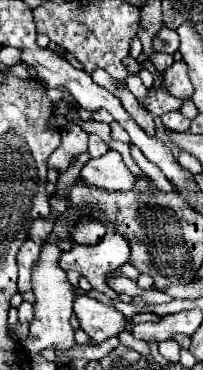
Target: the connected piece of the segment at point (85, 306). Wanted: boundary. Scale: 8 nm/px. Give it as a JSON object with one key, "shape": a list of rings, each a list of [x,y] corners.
{"shape":[[[86,295],[76,297],[74,309],[80,329],[96,343],[114,337],[124,329],[124,315],[120,311]]]}

